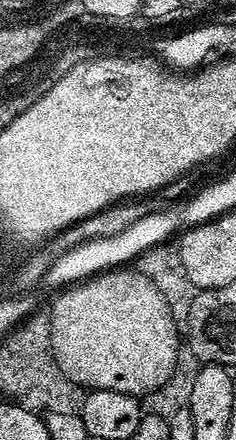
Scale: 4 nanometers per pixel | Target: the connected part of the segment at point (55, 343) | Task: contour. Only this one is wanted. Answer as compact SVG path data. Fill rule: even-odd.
M120 266L73 283L57 296L60 297L50 307L52 356L70 382L85 390L109 388L143 398L170 378L182 343L182 332L176 329L178 320L170 310L168 300L162 298L158 286L154 286L150 278L131 267Z

